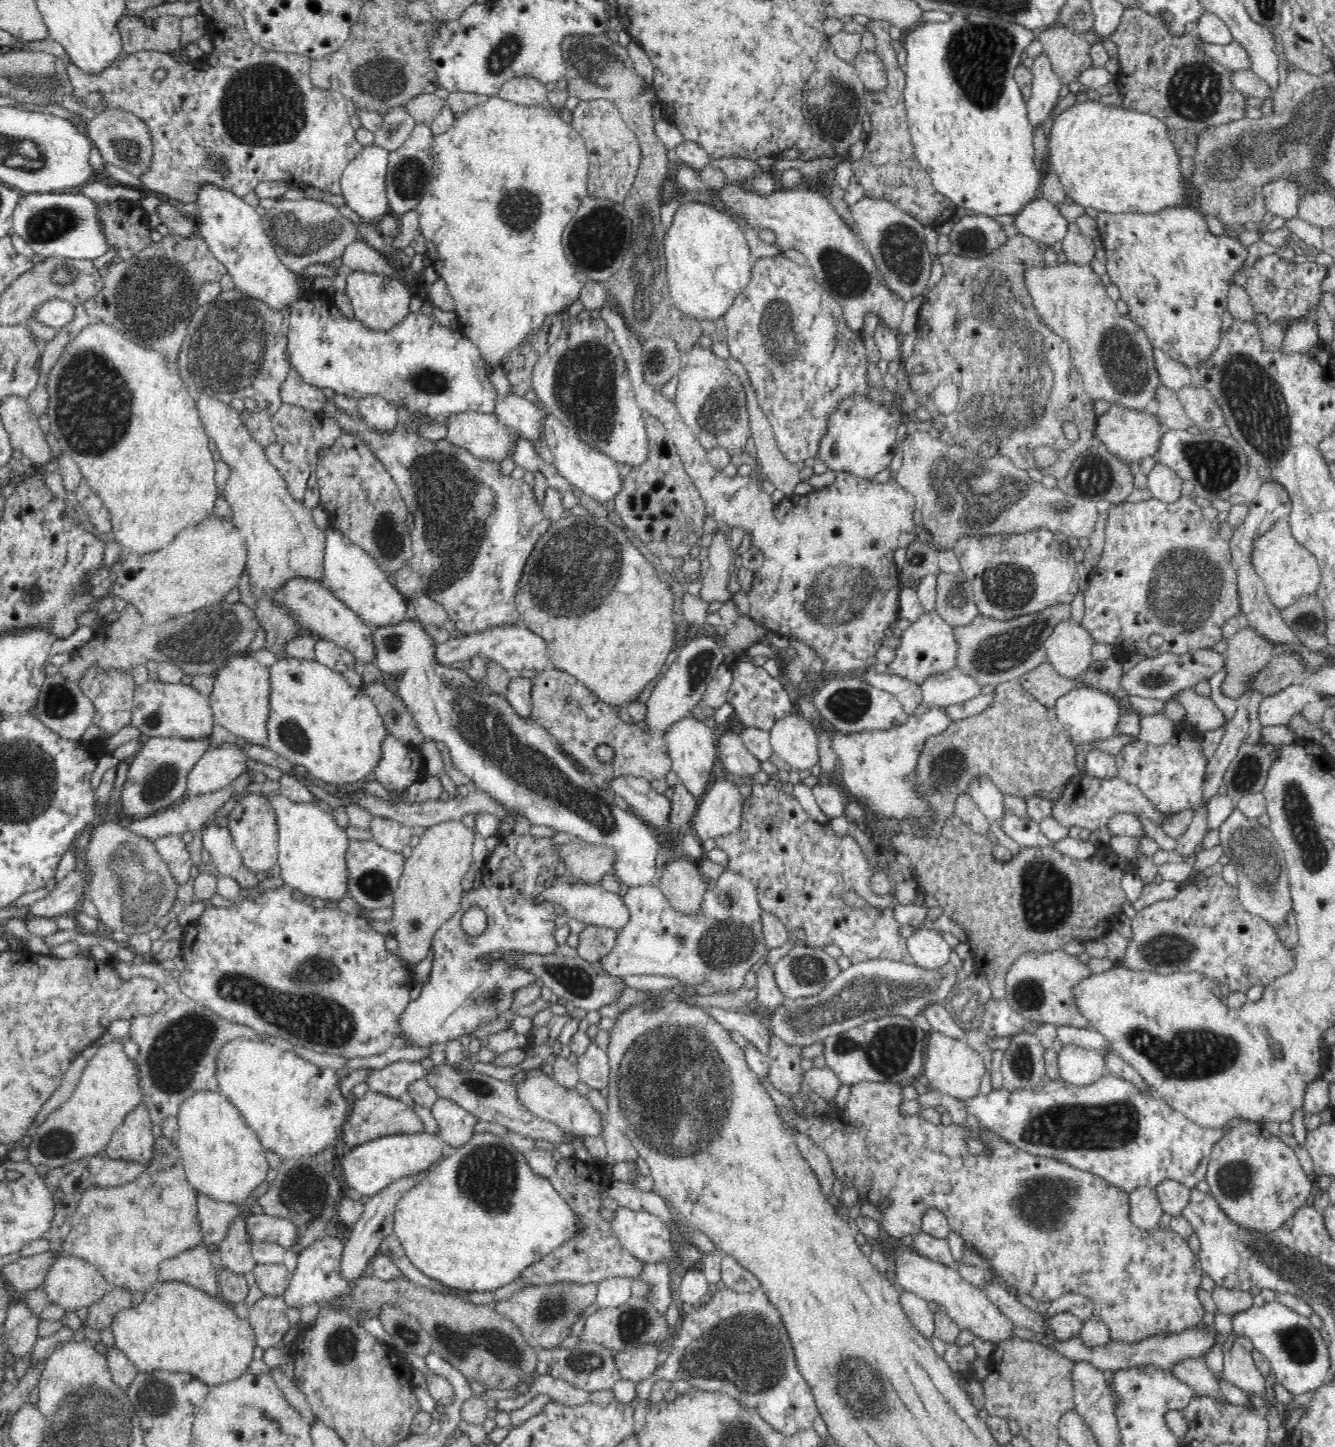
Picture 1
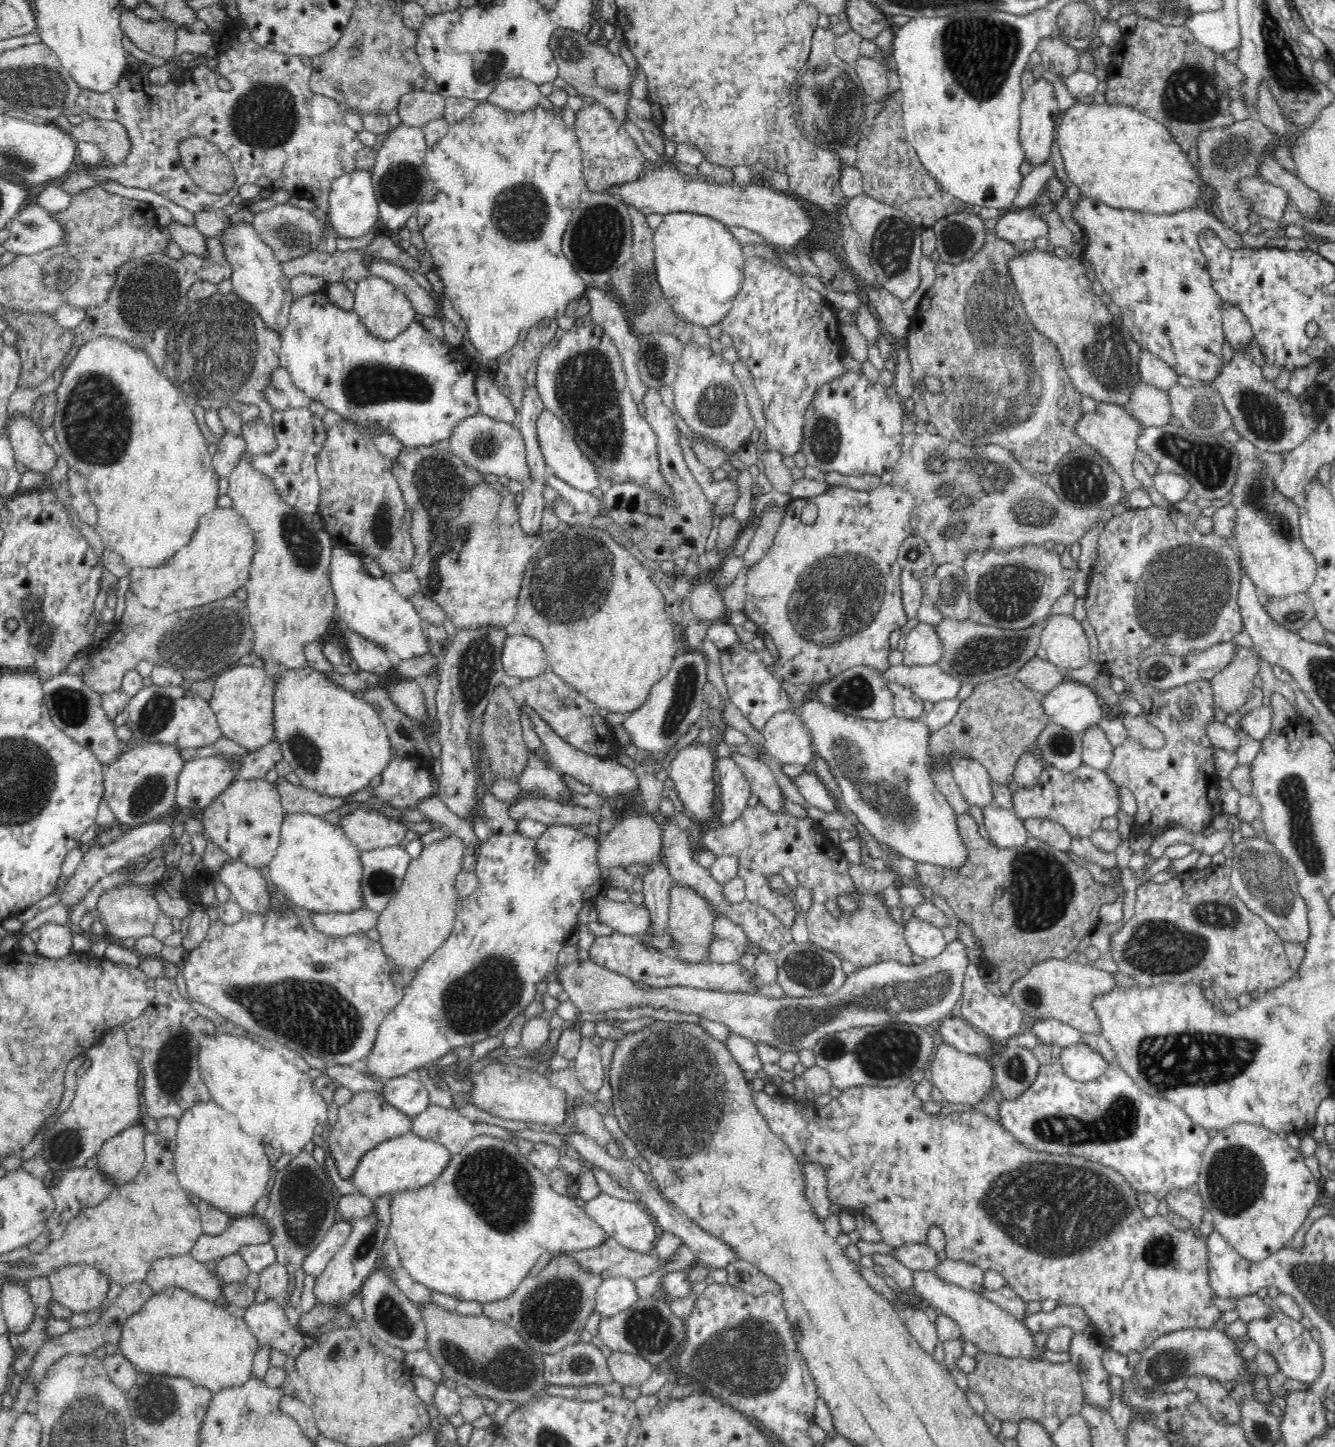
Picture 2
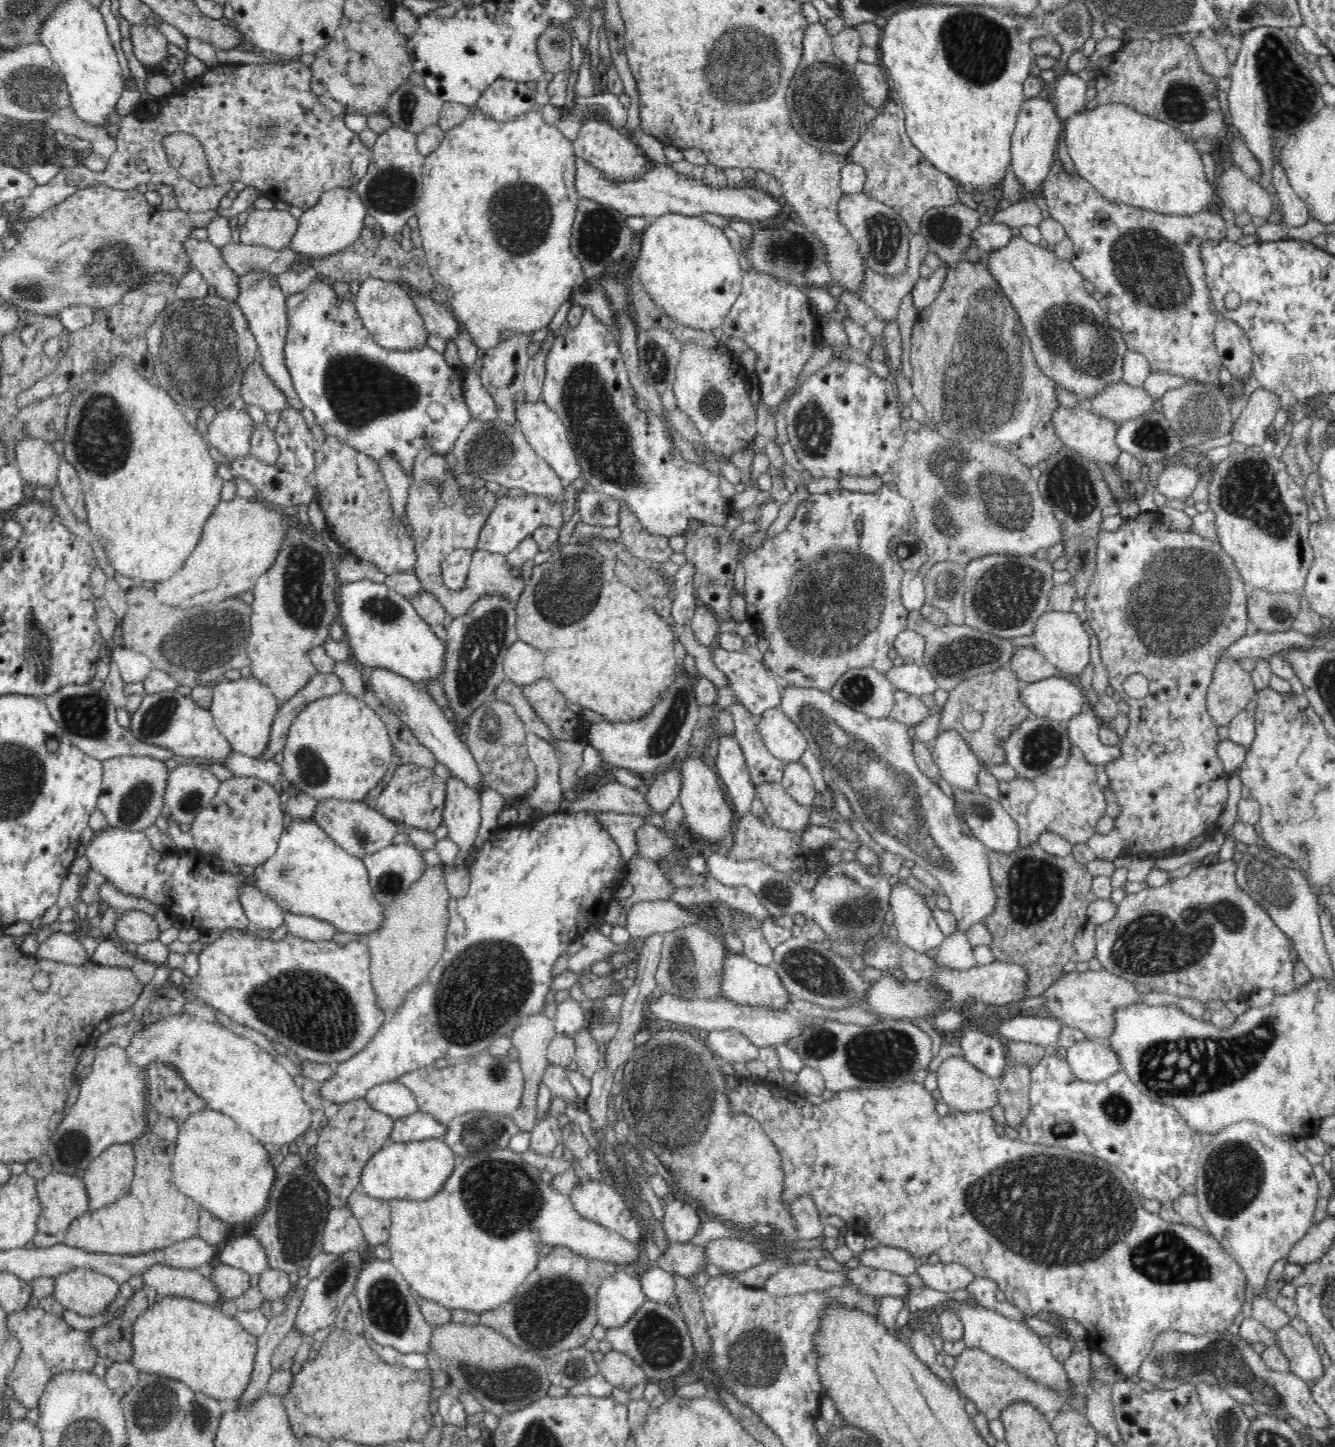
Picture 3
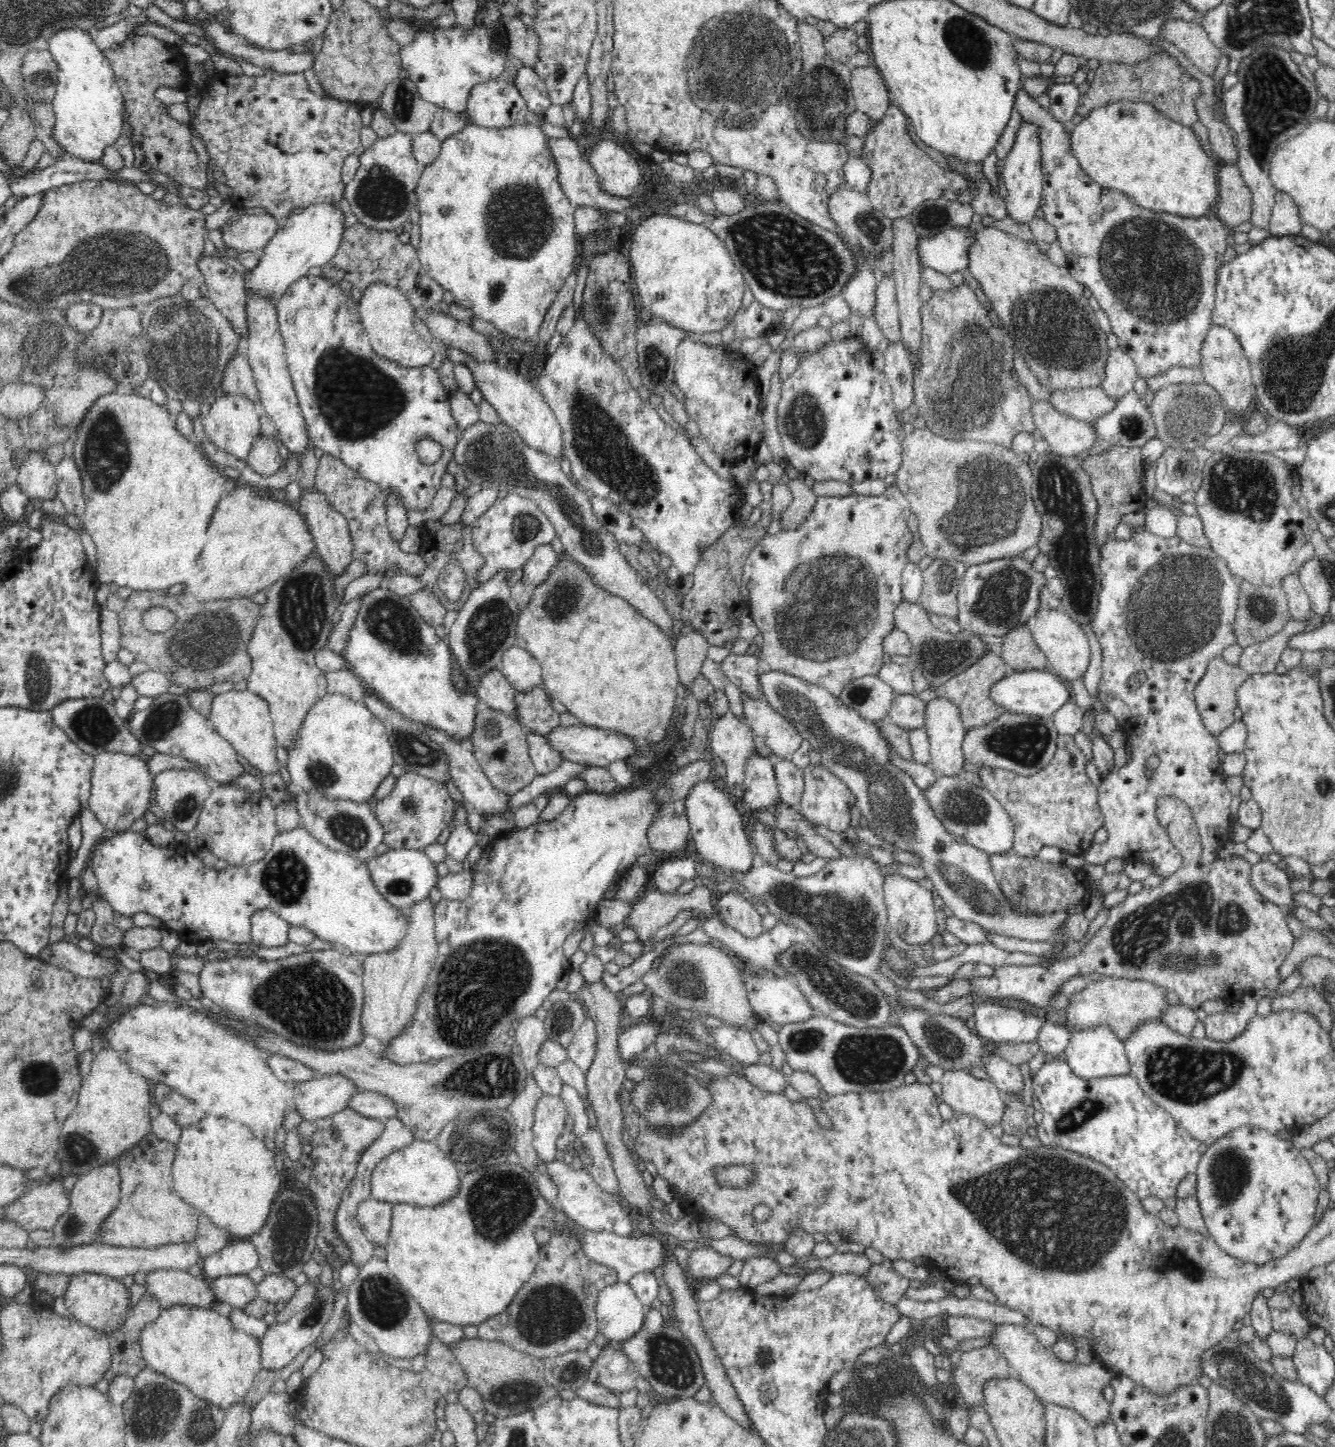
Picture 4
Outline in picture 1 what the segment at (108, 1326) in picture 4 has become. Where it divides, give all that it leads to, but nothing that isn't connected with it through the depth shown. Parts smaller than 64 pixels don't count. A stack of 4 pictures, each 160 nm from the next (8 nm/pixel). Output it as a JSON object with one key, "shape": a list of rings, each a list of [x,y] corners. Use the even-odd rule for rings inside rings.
{"shape":[[[76,1256],[56,1258],[56,1262],[48,1269],[42,1286],[50,1302],[60,1304],[66,1311],[92,1307],[112,1287],[96,1267]]]}

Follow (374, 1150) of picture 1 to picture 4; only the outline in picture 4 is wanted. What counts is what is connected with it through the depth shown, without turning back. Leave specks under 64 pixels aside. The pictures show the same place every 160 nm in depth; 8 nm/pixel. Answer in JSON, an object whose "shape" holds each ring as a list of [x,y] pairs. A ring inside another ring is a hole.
{"shape":[[[414,1140],[412,1144],[382,1160],[373,1170],[371,1197],[392,1205],[406,1203],[421,1207],[441,1205],[458,1194],[460,1173],[436,1141]]]}

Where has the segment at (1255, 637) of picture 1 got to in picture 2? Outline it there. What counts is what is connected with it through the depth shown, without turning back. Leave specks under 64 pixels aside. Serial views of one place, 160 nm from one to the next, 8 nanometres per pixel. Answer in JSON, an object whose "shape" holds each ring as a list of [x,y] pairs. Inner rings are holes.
{"shape":[[[1238,646],[1230,665],[1211,679],[1214,705],[1227,715],[1238,713],[1249,700],[1259,670],[1259,654],[1253,648]]]}

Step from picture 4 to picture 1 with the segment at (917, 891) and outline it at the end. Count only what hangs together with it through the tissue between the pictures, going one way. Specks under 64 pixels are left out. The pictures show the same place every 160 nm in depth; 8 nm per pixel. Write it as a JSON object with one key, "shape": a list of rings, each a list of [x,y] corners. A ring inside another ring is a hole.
{"shape":[[[914,930],[907,939],[907,952],[916,965],[925,970],[935,970],[949,962],[952,948],[936,930]]]}

